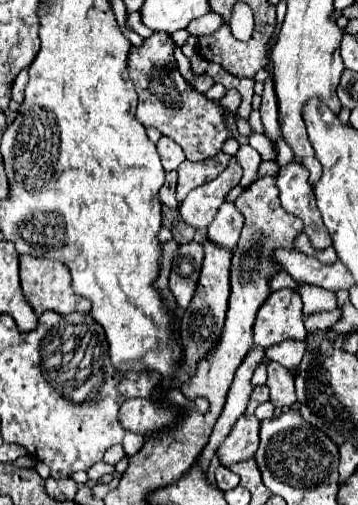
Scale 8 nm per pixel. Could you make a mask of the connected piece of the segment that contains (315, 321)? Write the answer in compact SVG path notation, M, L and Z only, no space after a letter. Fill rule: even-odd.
M337 306L333 311L323 311L311 315L304 323L307 333L313 333L321 329L332 327L342 315L340 306Z

